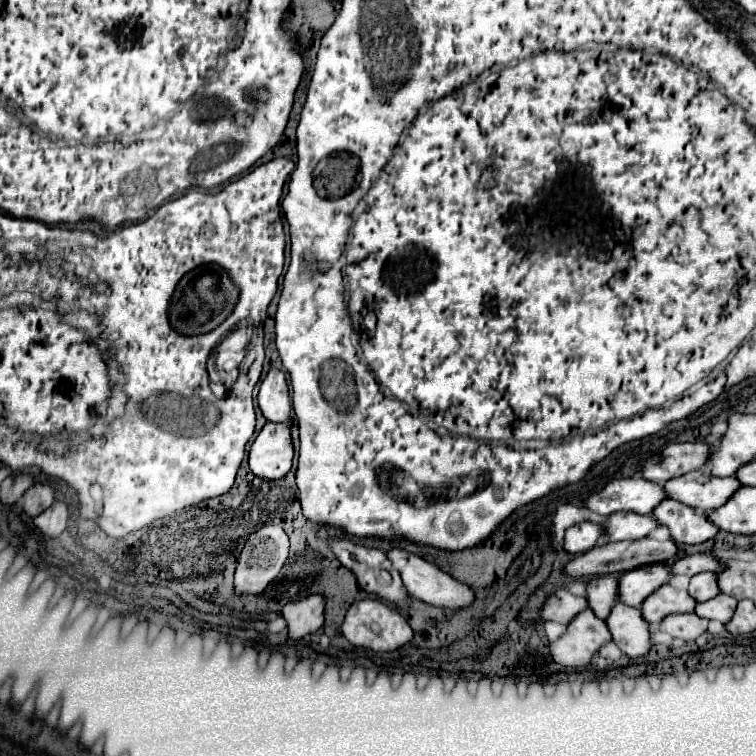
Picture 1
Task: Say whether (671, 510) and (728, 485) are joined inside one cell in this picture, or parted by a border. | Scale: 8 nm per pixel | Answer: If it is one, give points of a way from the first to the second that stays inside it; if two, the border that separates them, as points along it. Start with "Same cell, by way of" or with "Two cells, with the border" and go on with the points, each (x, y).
Two cells, with the border (669, 498), (673, 499), (674, 501), (681, 501), (686, 505), (690, 505), (690, 507), (694, 507), (694, 509), (696, 509), (697, 512), (708, 514)

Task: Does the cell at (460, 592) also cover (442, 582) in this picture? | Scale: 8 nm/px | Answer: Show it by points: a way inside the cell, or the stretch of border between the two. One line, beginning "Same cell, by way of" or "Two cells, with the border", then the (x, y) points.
Same cell, by way of (451, 589)

